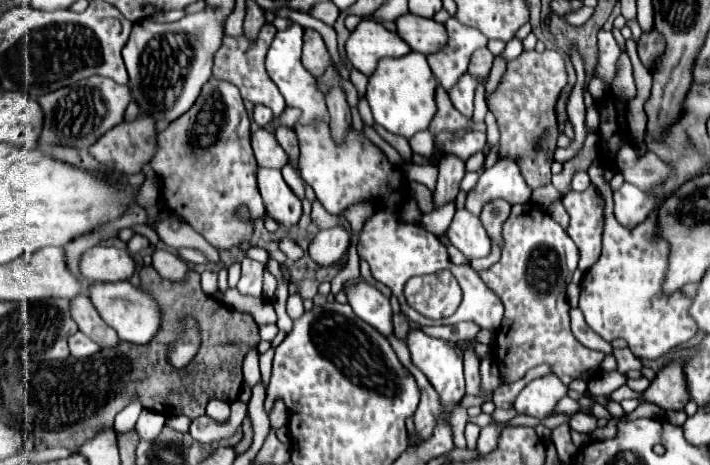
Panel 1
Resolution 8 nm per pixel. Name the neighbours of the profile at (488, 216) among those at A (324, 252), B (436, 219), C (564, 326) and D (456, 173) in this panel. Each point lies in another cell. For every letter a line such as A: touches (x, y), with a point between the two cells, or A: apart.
A: apart
B: apart
C: touches (502, 225)
D: apart

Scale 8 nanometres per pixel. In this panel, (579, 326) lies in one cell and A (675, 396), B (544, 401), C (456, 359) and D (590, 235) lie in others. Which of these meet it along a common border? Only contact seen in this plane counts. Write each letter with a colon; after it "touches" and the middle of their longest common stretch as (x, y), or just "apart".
A: apart
B: apart
C: apart
D: apart

